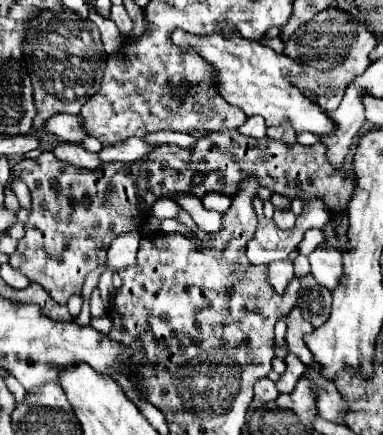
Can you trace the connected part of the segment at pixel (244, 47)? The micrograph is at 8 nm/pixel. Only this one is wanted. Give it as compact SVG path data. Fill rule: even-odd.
M173 30L173 42L183 48L193 46L195 50L199 50L199 54L217 70L215 74L219 94L229 104L239 106L247 116L259 114L263 116L267 126L281 126L281 122L287 120L297 134L313 132L317 136L323 136L335 128L335 122L323 112L323 108L309 100L297 86L293 86L291 76L301 72L301 64L293 62L289 56L277 54L271 48L261 46L259 42L249 42L239 34L223 38L219 30L211 36L193 36L183 30ZM283 72L287 72L289 76L285 76Z

